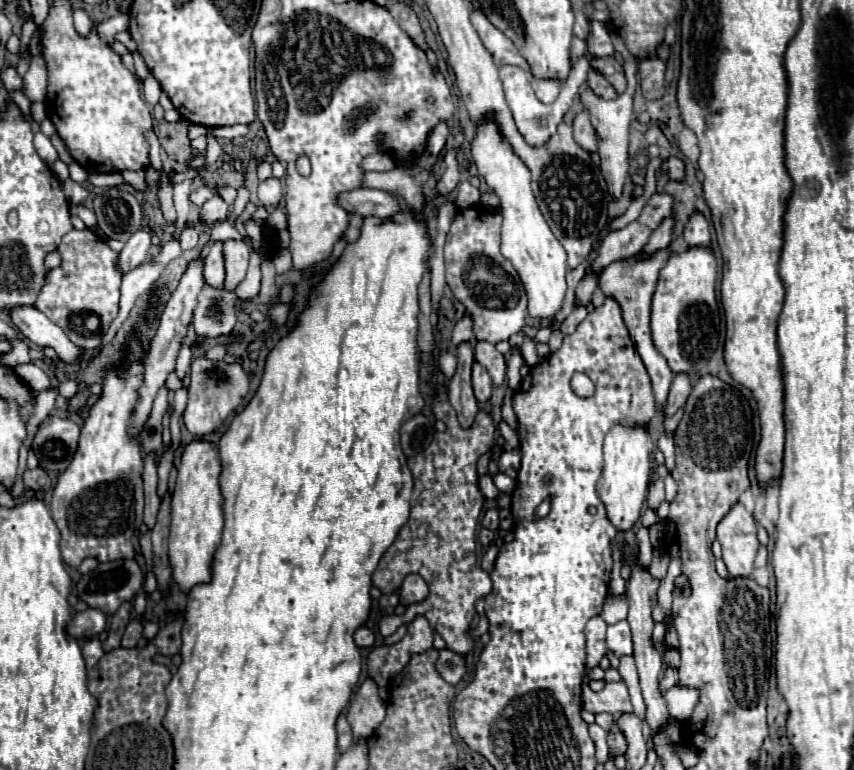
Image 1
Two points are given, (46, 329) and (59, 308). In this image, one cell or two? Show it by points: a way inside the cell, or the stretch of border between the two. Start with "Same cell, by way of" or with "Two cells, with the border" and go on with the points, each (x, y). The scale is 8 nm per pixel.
Two cells, with the border (34, 306), (51, 321), (59, 325), (67, 334), (67, 337), (77, 347), (80, 347), (84, 354)

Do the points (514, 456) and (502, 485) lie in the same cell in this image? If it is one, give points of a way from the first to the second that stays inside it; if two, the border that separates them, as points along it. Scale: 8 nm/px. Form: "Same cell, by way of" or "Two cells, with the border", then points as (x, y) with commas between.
Two cells, with the border (500, 472), (505, 473), (505, 475), (508, 475), (509, 477), (512, 477), (514, 480), (516, 480)

